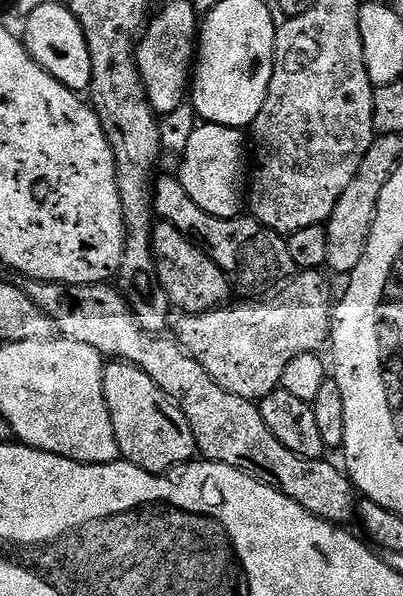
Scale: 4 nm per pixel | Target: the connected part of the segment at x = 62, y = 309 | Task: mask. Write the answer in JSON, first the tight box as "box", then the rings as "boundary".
{"box":[25,282,353,522],"boundary":[[[31,282],[26,285],[25,291],[27,297],[33,301],[40,308],[41,311],[45,313],[55,324],[58,333],[68,340],[73,342],[87,343],[89,346],[93,346],[94,350],[97,350],[103,355],[104,358],[114,358],[119,362],[126,362],[129,364],[135,364],[137,367],[141,368],[145,374],[149,374],[149,378],[153,378],[153,382],[157,382],[157,386],[164,392],[169,399],[171,399],[175,405],[181,409],[185,414],[185,418],[189,422],[189,426],[193,430],[195,435],[195,447],[200,453],[203,452],[208,461],[224,464],[230,468],[236,468],[238,472],[246,472],[247,475],[255,477],[256,480],[262,482],[262,484],[268,484],[271,488],[275,488],[279,492],[284,492],[290,500],[297,502],[301,505],[307,512],[313,513],[314,516],[318,516],[321,520],[326,520],[328,522],[343,522],[339,520],[347,520],[353,516],[353,504],[351,508],[351,492],[353,493],[353,485],[346,475],[342,471],[339,472],[331,464],[326,464],[326,459],[320,458],[317,460],[304,460],[302,456],[294,456],[291,451],[284,446],[282,442],[274,436],[269,429],[265,426],[263,421],[263,415],[259,413],[258,407],[250,400],[243,400],[241,397],[237,397],[232,393],[227,392],[222,386],[218,385],[217,382],[207,373],[206,369],[198,363],[197,360],[189,355],[183,347],[175,341],[170,335],[167,334],[156,334],[145,330],[145,326],[141,326],[139,319],[135,317],[135,311],[127,305],[127,300],[123,296],[123,293],[119,291],[118,287],[112,286],[110,283],[104,282],[101,284],[53,284],[50,282]]]}

